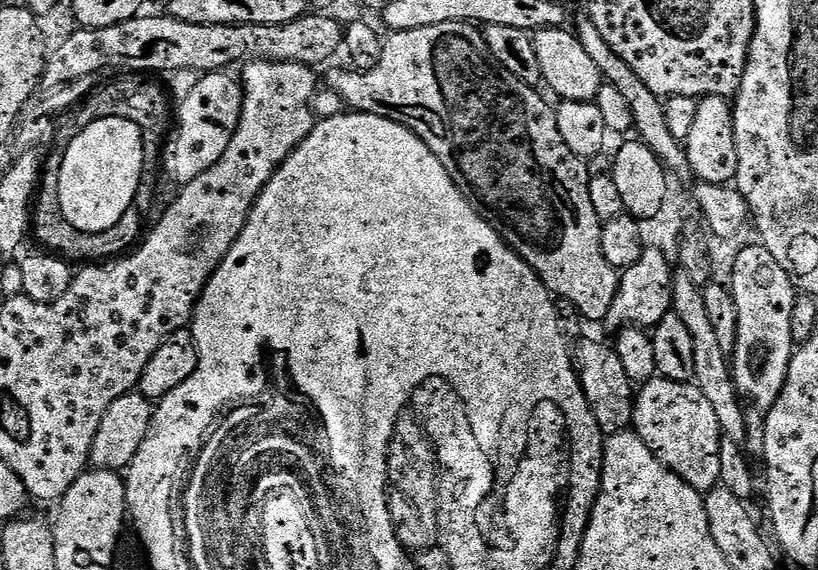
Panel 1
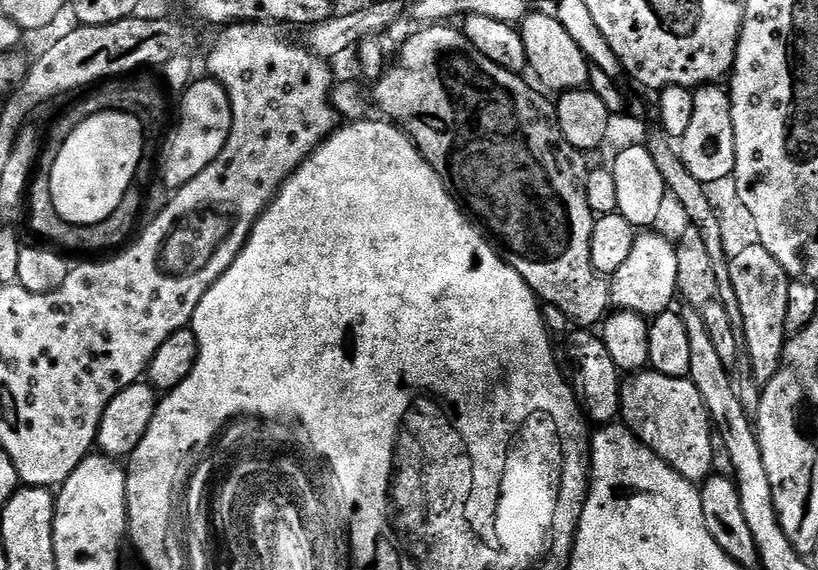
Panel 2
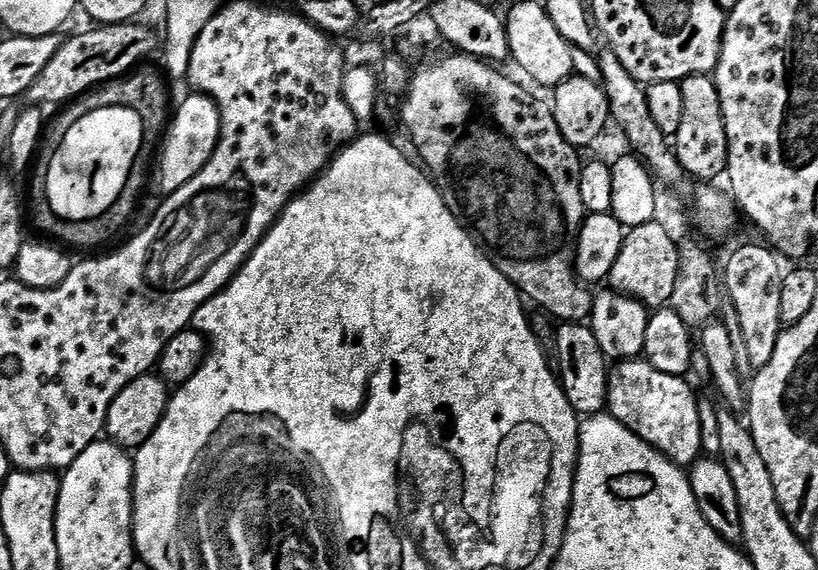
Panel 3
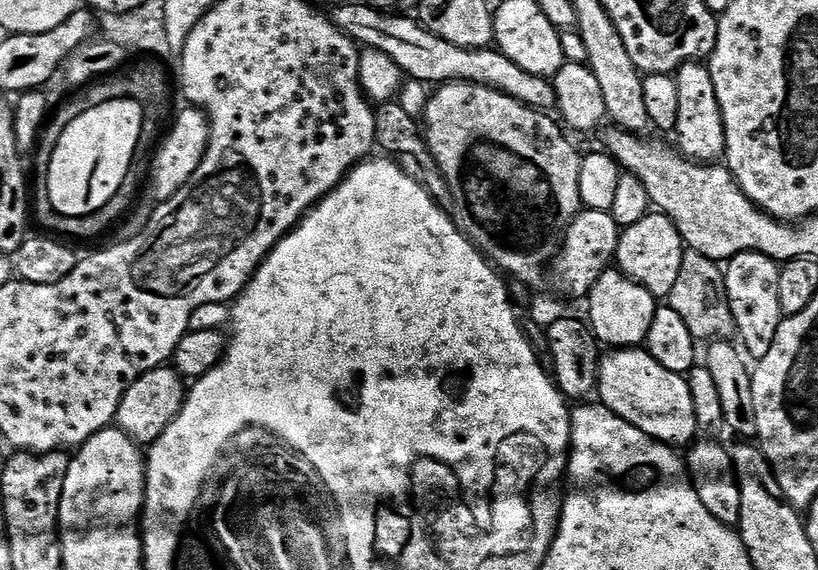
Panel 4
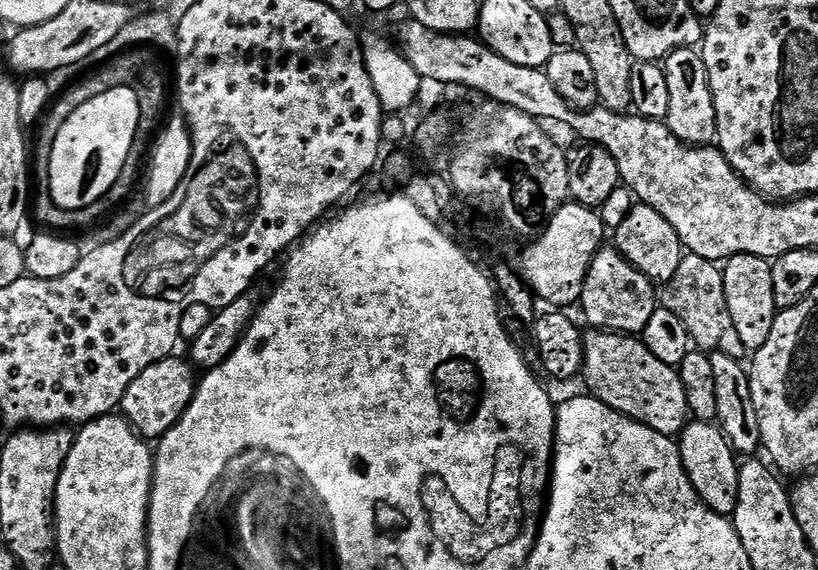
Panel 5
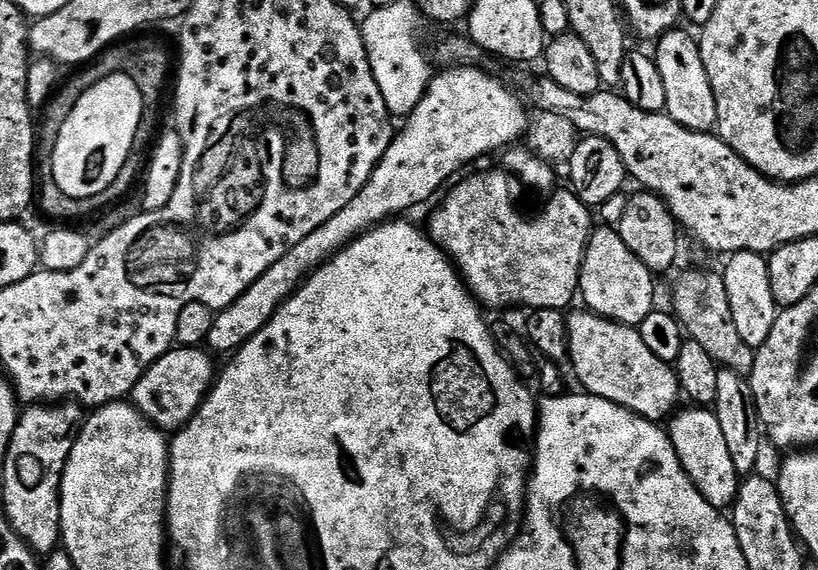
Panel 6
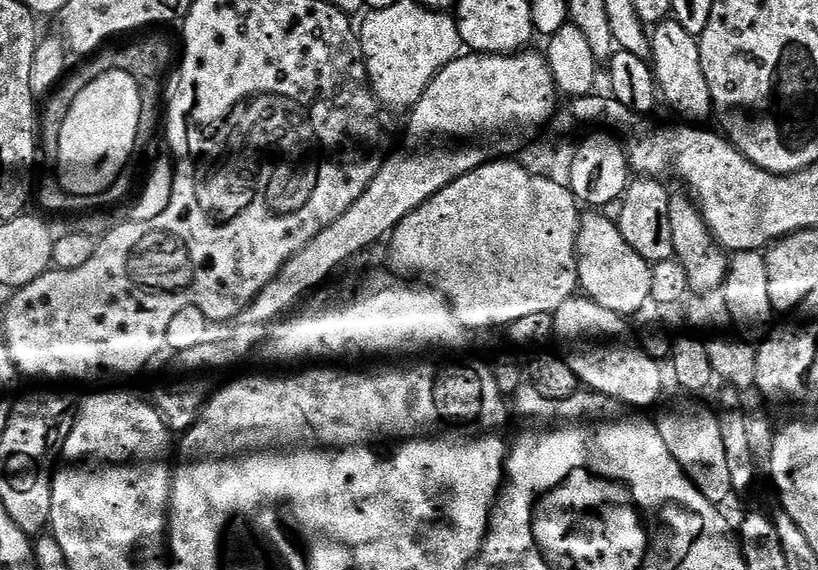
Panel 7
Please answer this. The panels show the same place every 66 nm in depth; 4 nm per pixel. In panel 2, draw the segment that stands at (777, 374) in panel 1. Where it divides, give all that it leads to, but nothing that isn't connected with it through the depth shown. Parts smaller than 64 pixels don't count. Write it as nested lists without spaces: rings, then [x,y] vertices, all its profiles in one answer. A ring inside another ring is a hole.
[[[760,243],[747,247],[742,254],[729,259],[730,279],[738,296],[745,322],[746,355],[752,363],[757,381],[767,382],[780,367],[786,343],[786,294],[790,277],[779,262]]]

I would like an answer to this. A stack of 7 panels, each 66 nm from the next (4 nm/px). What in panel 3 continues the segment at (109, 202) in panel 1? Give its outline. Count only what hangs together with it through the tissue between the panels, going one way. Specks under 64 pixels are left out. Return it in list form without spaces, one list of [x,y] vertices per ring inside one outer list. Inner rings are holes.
[[[103,108],[86,114],[62,138],[62,146],[50,162],[50,174],[46,178],[46,194],[52,213],[63,220],[95,220],[103,217],[118,202],[118,194],[132,178],[132,170],[140,160],[140,147],[144,141],[144,123],[129,108]]]

